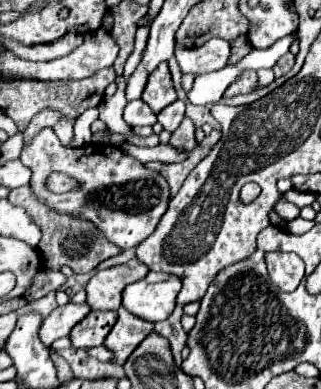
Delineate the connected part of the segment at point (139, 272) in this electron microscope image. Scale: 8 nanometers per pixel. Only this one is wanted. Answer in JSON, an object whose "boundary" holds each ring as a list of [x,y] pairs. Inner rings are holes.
{"boundary":[[[137,257],[123,265],[97,271],[87,283],[87,303],[91,309],[119,309],[123,289],[149,273],[147,265]]]}

